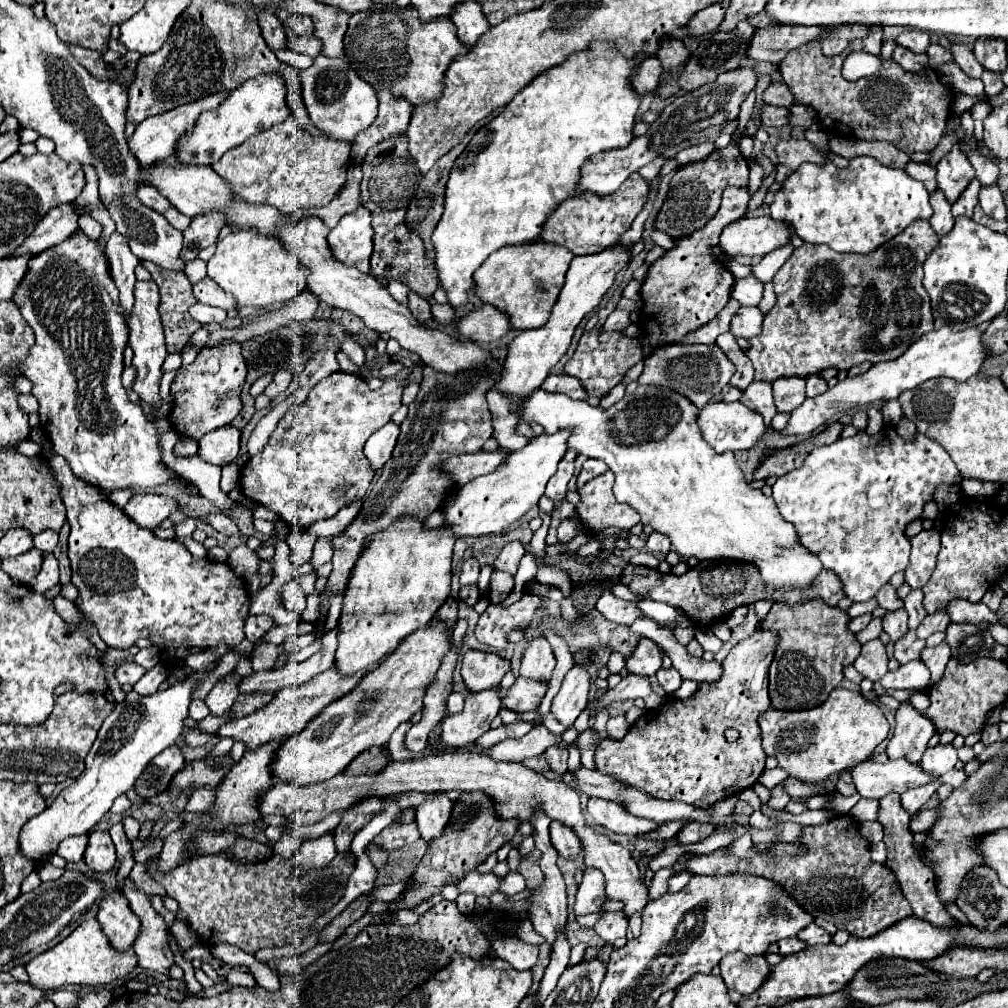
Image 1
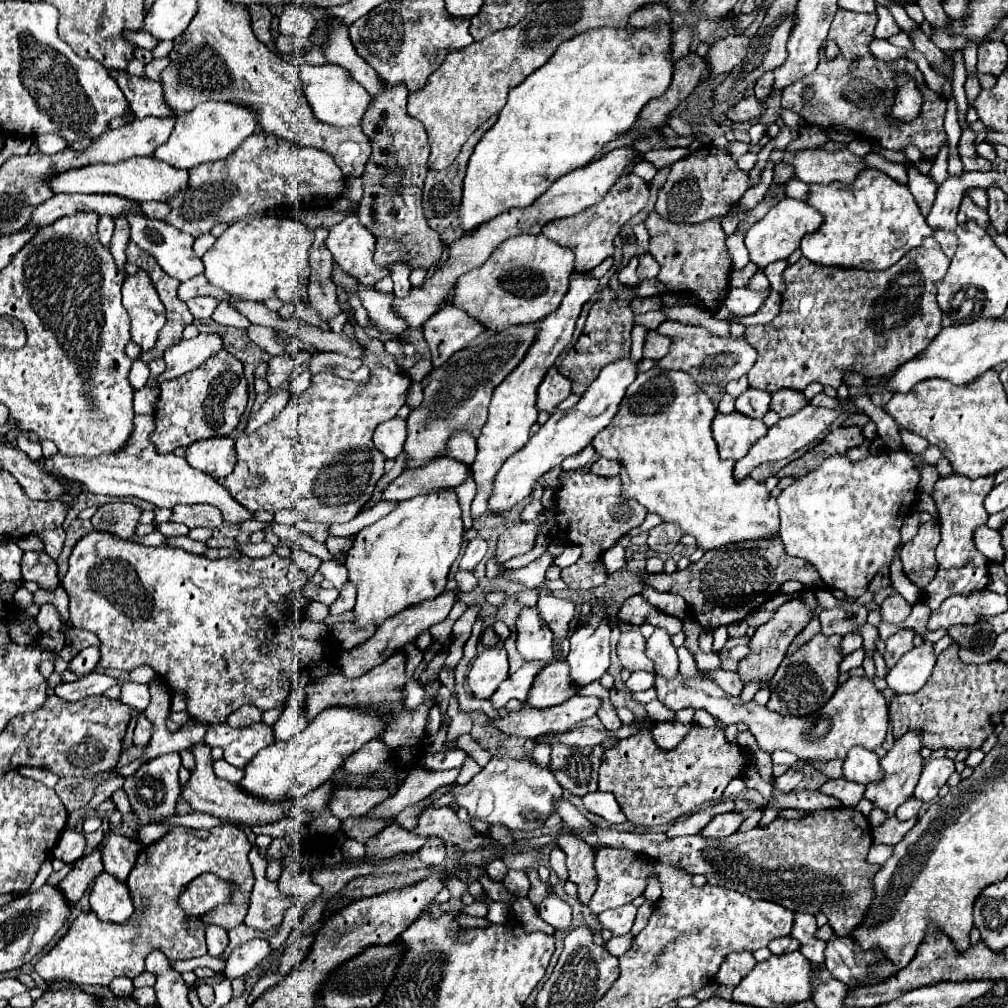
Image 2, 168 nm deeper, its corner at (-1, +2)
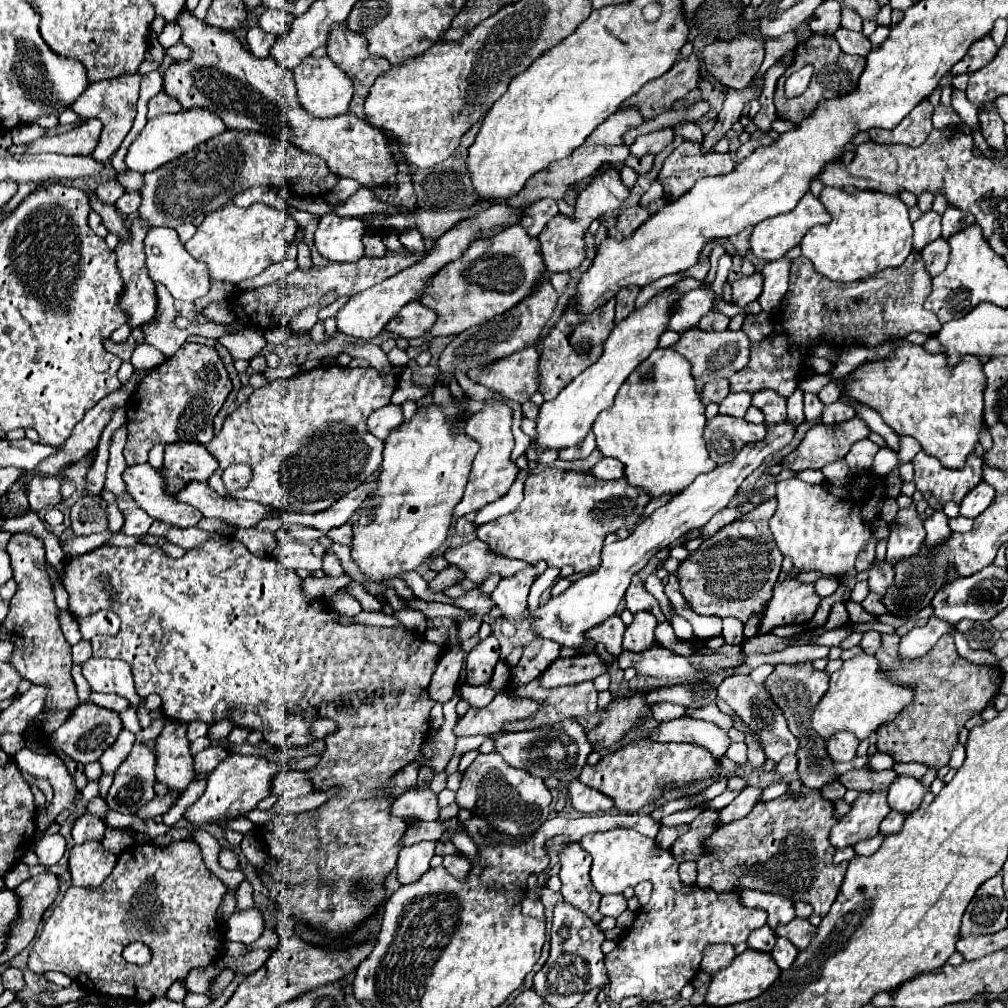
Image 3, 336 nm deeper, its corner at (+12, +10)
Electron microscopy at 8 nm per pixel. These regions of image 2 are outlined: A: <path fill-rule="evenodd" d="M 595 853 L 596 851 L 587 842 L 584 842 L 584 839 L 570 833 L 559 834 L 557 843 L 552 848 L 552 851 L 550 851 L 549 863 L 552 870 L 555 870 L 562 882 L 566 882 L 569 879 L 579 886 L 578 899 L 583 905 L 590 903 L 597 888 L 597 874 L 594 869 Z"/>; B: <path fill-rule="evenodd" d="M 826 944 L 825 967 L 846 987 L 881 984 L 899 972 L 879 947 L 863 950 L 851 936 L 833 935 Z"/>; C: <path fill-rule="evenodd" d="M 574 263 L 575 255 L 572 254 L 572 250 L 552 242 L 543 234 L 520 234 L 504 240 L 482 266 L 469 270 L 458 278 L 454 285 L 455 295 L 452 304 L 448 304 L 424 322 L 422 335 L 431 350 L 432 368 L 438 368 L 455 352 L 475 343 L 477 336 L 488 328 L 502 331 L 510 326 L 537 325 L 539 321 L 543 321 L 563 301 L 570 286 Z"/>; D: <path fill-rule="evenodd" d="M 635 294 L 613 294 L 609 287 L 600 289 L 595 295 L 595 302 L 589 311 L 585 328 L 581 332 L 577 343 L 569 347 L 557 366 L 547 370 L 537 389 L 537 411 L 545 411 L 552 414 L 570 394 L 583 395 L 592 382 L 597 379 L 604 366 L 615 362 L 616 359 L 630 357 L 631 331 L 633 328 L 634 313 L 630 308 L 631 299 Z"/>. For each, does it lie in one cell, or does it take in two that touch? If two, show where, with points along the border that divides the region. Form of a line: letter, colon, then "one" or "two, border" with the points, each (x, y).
A: two, border (556, 843), (566, 856), (565, 866), (568, 878)
B: one
C: two, border (451, 304), (462, 308), (473, 317), (476, 317), (487, 328)
D: two, border (557, 366), (557, 370), (570, 381), (572, 392)

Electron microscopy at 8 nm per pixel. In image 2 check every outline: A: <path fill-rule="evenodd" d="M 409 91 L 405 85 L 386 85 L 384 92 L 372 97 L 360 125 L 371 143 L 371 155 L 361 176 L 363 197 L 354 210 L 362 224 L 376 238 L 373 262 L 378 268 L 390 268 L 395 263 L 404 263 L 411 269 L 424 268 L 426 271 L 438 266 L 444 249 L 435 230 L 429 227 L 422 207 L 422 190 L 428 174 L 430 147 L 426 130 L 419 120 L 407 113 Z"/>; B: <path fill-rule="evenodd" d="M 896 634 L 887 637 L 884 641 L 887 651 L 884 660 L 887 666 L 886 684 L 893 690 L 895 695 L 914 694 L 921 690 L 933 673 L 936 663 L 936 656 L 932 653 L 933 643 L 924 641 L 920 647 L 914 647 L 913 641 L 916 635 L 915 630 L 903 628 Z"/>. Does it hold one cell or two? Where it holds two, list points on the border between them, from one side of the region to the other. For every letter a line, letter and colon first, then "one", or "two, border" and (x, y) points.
A: one
B: two, border (914, 647), (900, 658), (887, 669)

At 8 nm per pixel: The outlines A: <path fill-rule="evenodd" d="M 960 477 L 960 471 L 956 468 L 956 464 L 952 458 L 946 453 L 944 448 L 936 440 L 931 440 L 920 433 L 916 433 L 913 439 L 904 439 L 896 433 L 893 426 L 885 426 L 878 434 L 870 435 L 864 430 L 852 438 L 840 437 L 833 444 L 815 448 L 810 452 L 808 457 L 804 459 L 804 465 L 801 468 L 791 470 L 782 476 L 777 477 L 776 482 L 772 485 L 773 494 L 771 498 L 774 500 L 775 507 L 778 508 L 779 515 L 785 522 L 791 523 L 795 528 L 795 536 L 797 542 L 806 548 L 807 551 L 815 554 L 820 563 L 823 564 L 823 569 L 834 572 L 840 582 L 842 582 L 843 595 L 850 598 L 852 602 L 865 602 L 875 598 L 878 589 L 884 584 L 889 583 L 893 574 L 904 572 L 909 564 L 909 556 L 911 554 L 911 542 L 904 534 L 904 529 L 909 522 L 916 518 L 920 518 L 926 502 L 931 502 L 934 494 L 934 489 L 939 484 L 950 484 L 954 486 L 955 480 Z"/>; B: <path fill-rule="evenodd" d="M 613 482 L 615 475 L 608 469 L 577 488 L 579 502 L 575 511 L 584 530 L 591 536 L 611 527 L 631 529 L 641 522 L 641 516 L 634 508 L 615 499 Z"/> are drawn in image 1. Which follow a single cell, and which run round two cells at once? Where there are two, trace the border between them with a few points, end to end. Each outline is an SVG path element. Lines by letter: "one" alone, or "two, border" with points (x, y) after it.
A: one
B: one

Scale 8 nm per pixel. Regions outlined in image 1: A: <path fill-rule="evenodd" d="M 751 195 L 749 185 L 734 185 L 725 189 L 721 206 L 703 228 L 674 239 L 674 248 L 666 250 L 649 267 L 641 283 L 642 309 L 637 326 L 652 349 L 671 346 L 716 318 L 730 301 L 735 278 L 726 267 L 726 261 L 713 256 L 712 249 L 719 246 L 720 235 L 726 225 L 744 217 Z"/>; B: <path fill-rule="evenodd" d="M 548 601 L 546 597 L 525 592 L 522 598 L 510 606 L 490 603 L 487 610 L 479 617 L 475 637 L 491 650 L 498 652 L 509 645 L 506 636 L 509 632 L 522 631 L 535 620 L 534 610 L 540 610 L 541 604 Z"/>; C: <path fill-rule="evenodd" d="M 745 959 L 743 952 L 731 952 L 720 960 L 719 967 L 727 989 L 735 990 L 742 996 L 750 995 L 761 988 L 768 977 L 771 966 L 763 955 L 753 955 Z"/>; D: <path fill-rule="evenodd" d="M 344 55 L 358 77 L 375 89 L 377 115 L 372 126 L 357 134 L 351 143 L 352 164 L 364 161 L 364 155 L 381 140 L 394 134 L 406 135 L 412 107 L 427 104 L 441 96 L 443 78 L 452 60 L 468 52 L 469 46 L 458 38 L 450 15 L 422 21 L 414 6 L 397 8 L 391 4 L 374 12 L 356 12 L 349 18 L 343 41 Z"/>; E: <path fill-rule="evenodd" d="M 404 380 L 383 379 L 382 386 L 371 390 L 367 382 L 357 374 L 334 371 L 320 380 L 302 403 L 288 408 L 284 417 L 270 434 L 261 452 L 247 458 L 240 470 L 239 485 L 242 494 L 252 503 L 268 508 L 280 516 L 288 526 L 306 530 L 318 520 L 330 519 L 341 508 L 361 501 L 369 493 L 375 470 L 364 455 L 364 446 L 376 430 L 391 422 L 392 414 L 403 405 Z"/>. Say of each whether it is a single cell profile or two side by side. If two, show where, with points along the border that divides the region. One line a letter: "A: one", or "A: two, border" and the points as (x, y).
A: one
B: one
C: one
D: two, border (375, 89), (388, 88), (413, 106)
E: one

